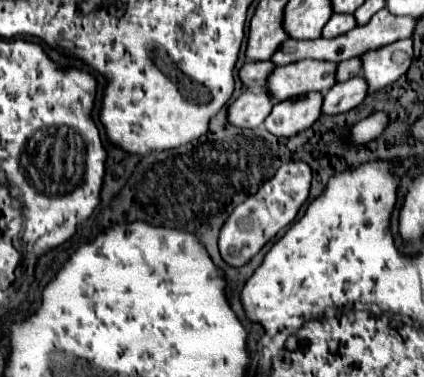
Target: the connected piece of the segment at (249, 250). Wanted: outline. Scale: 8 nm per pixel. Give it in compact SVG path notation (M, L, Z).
M284 163L276 175L262 185L262 189L240 203L224 223L220 231L220 255L224 261L228 261L232 267L242 267L246 265L270 239L278 235L284 227L288 227L300 207L306 203L309 197L312 180L312 170L306 163Z

